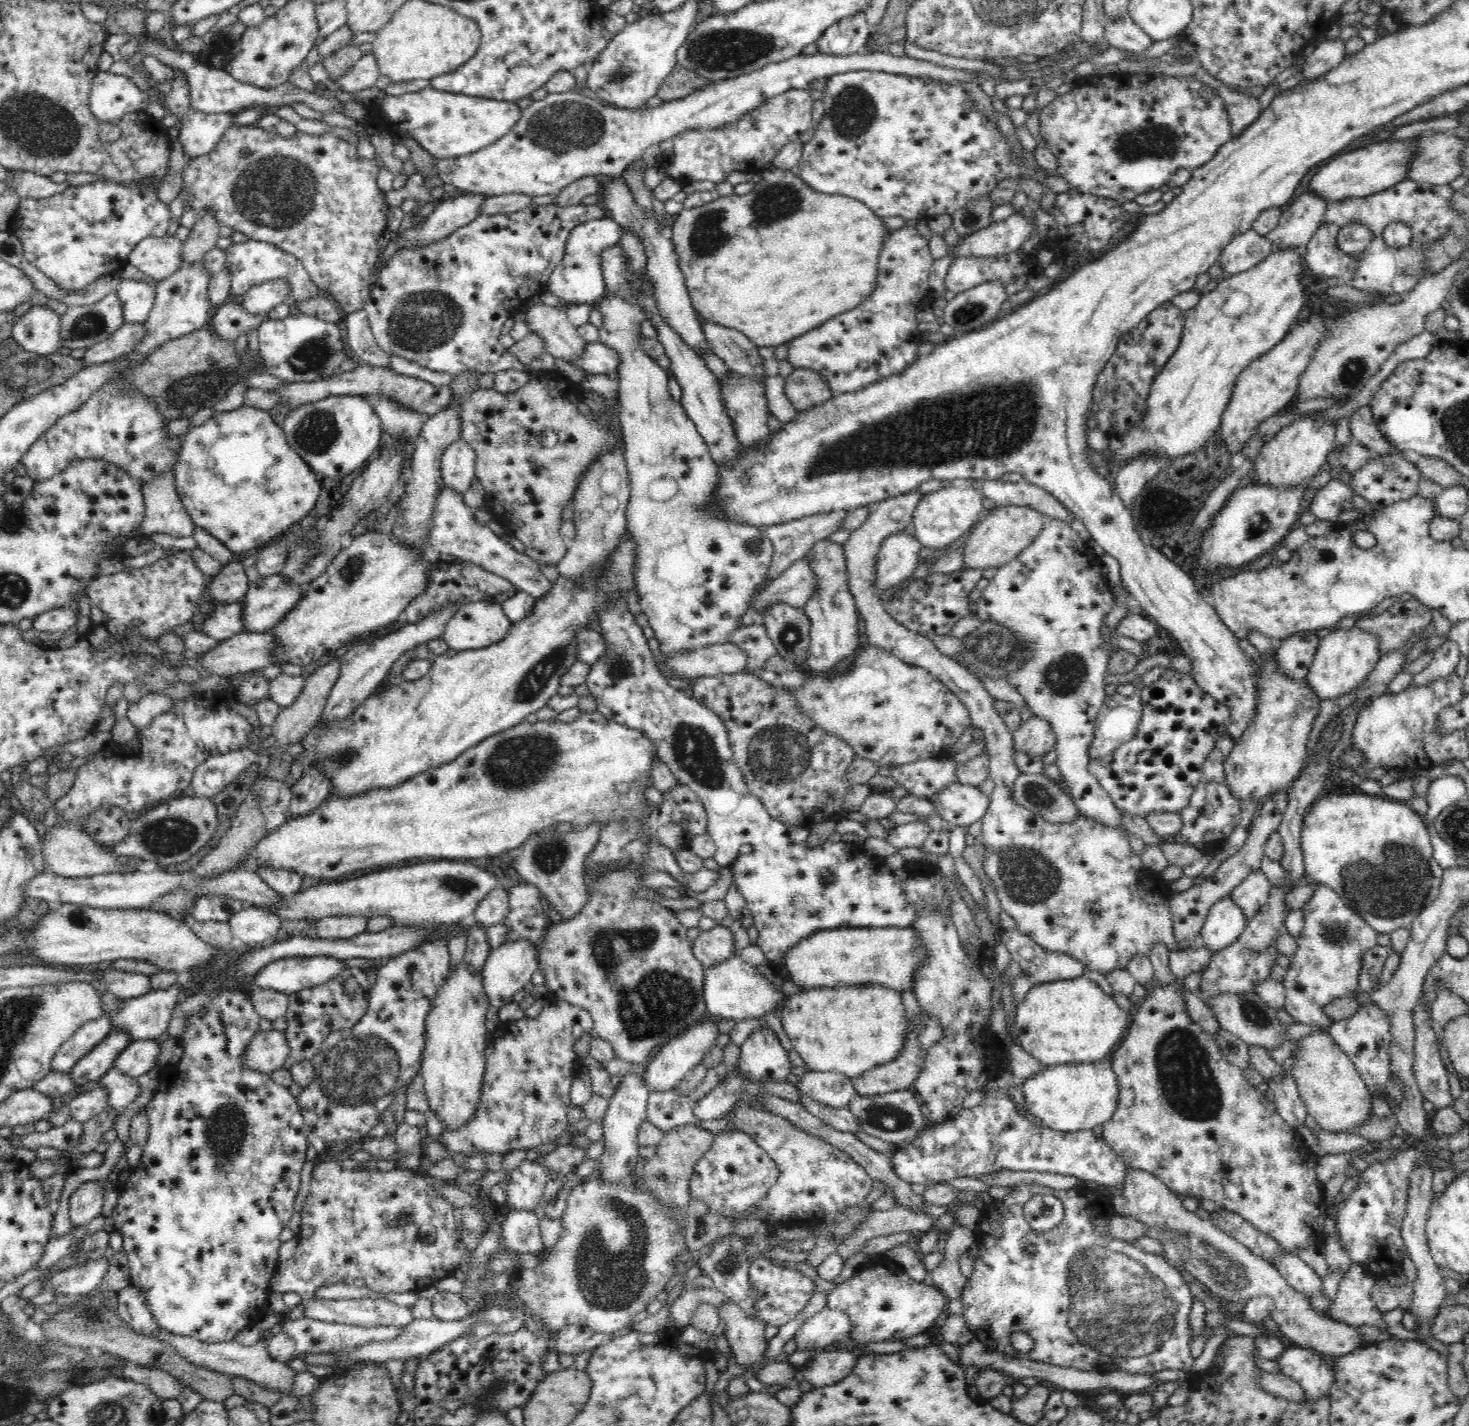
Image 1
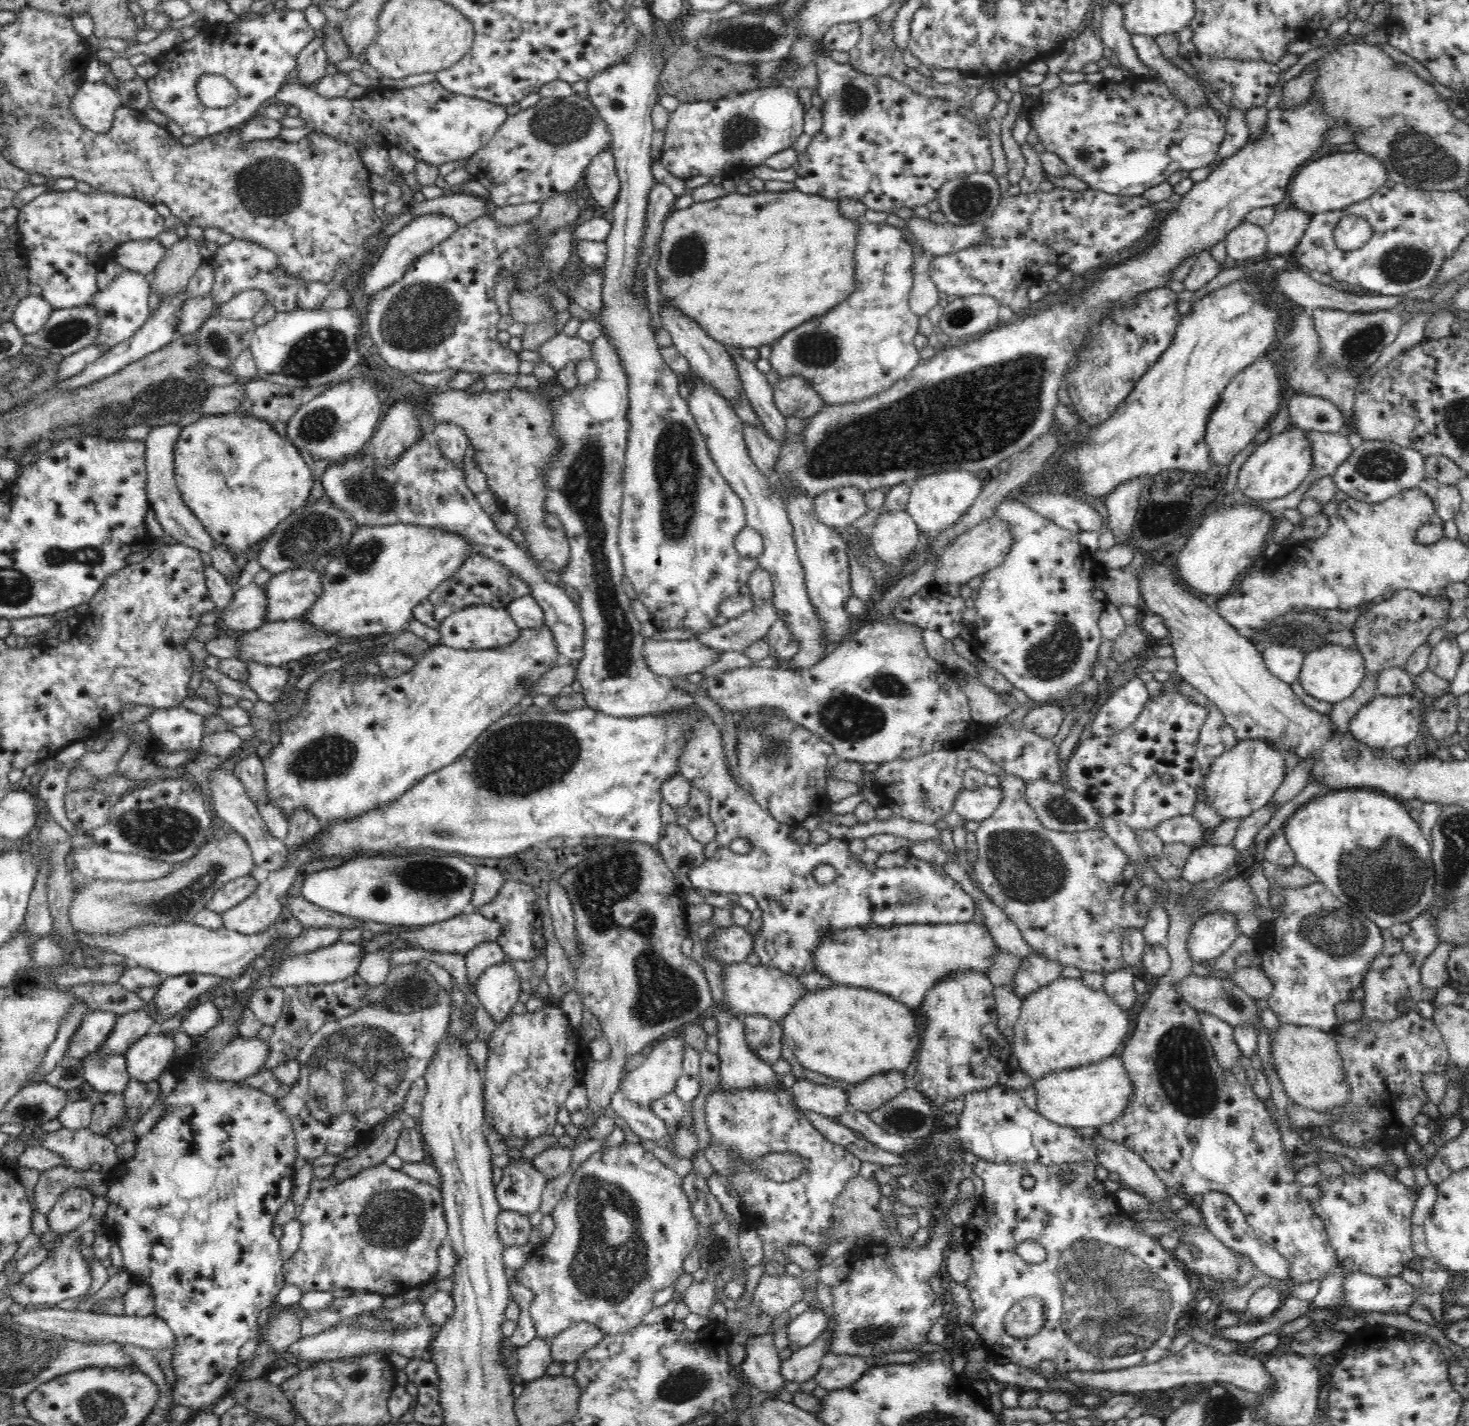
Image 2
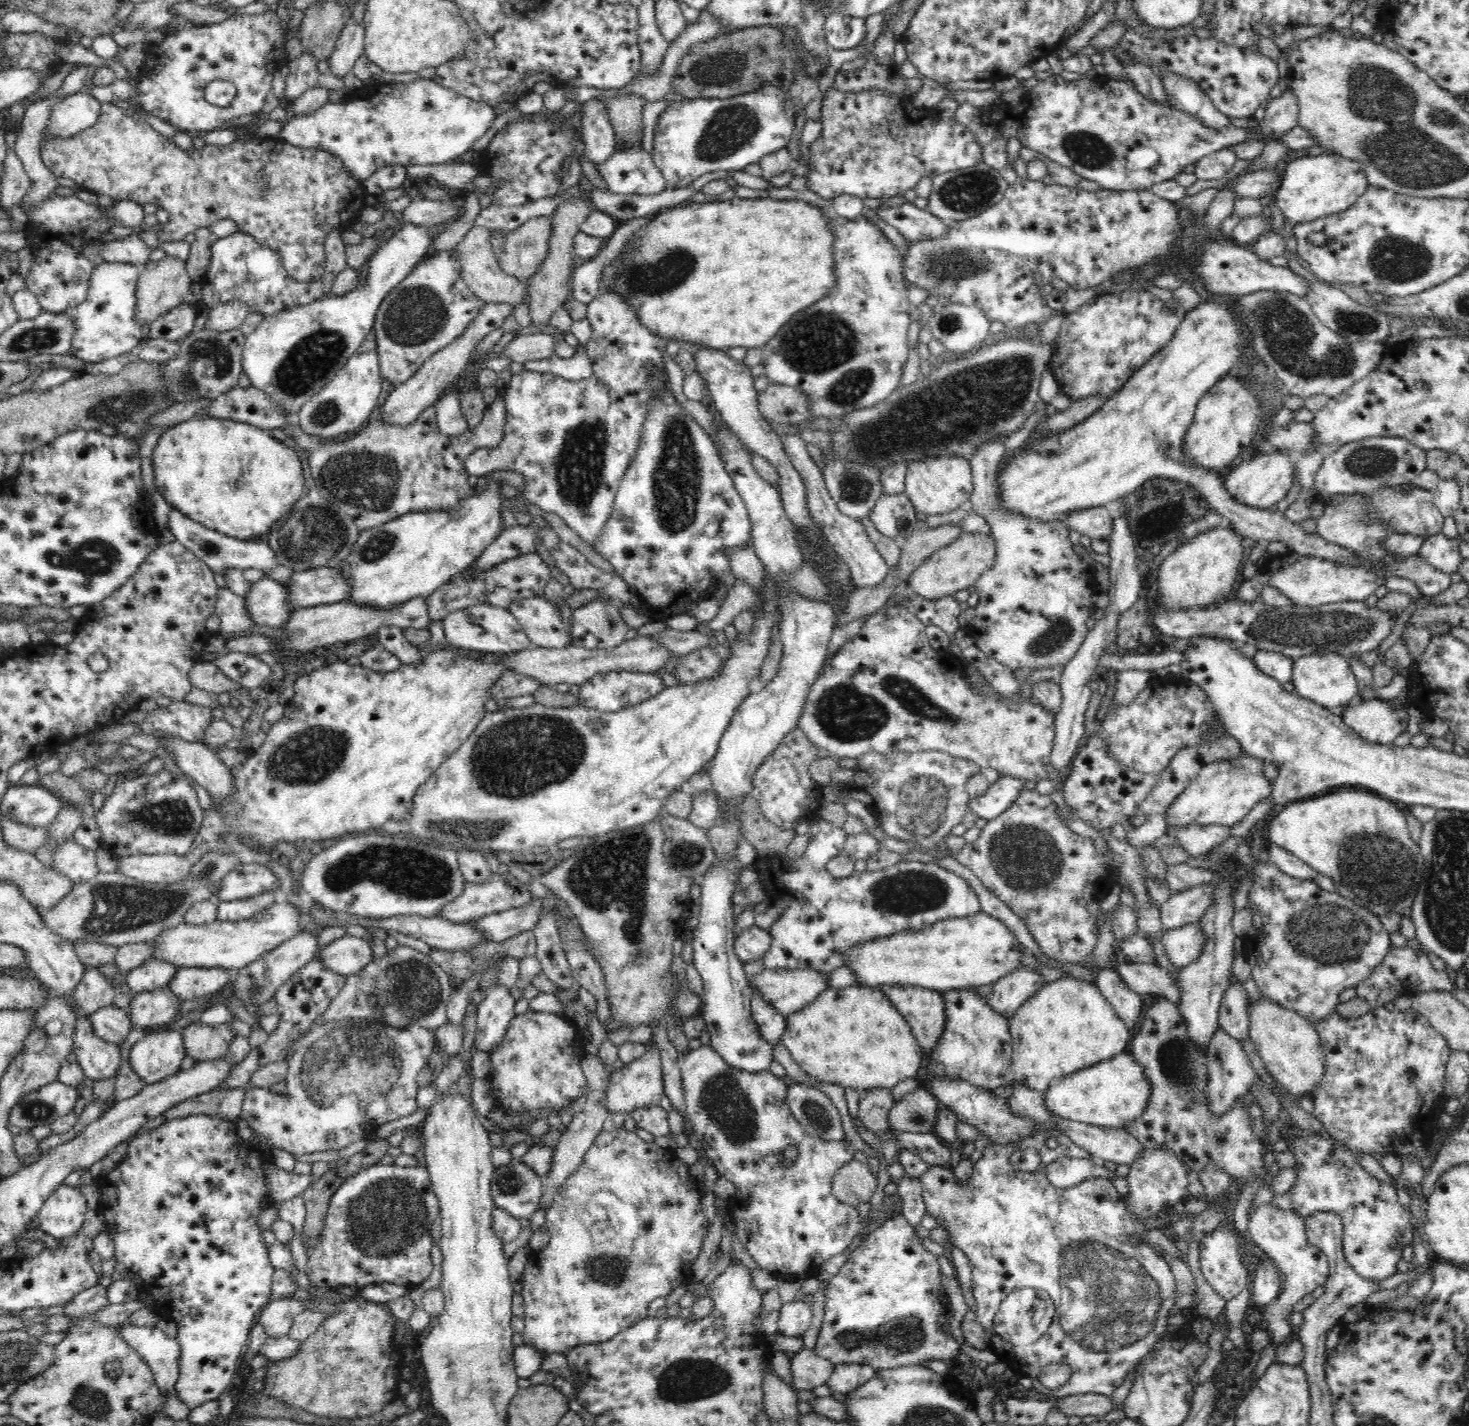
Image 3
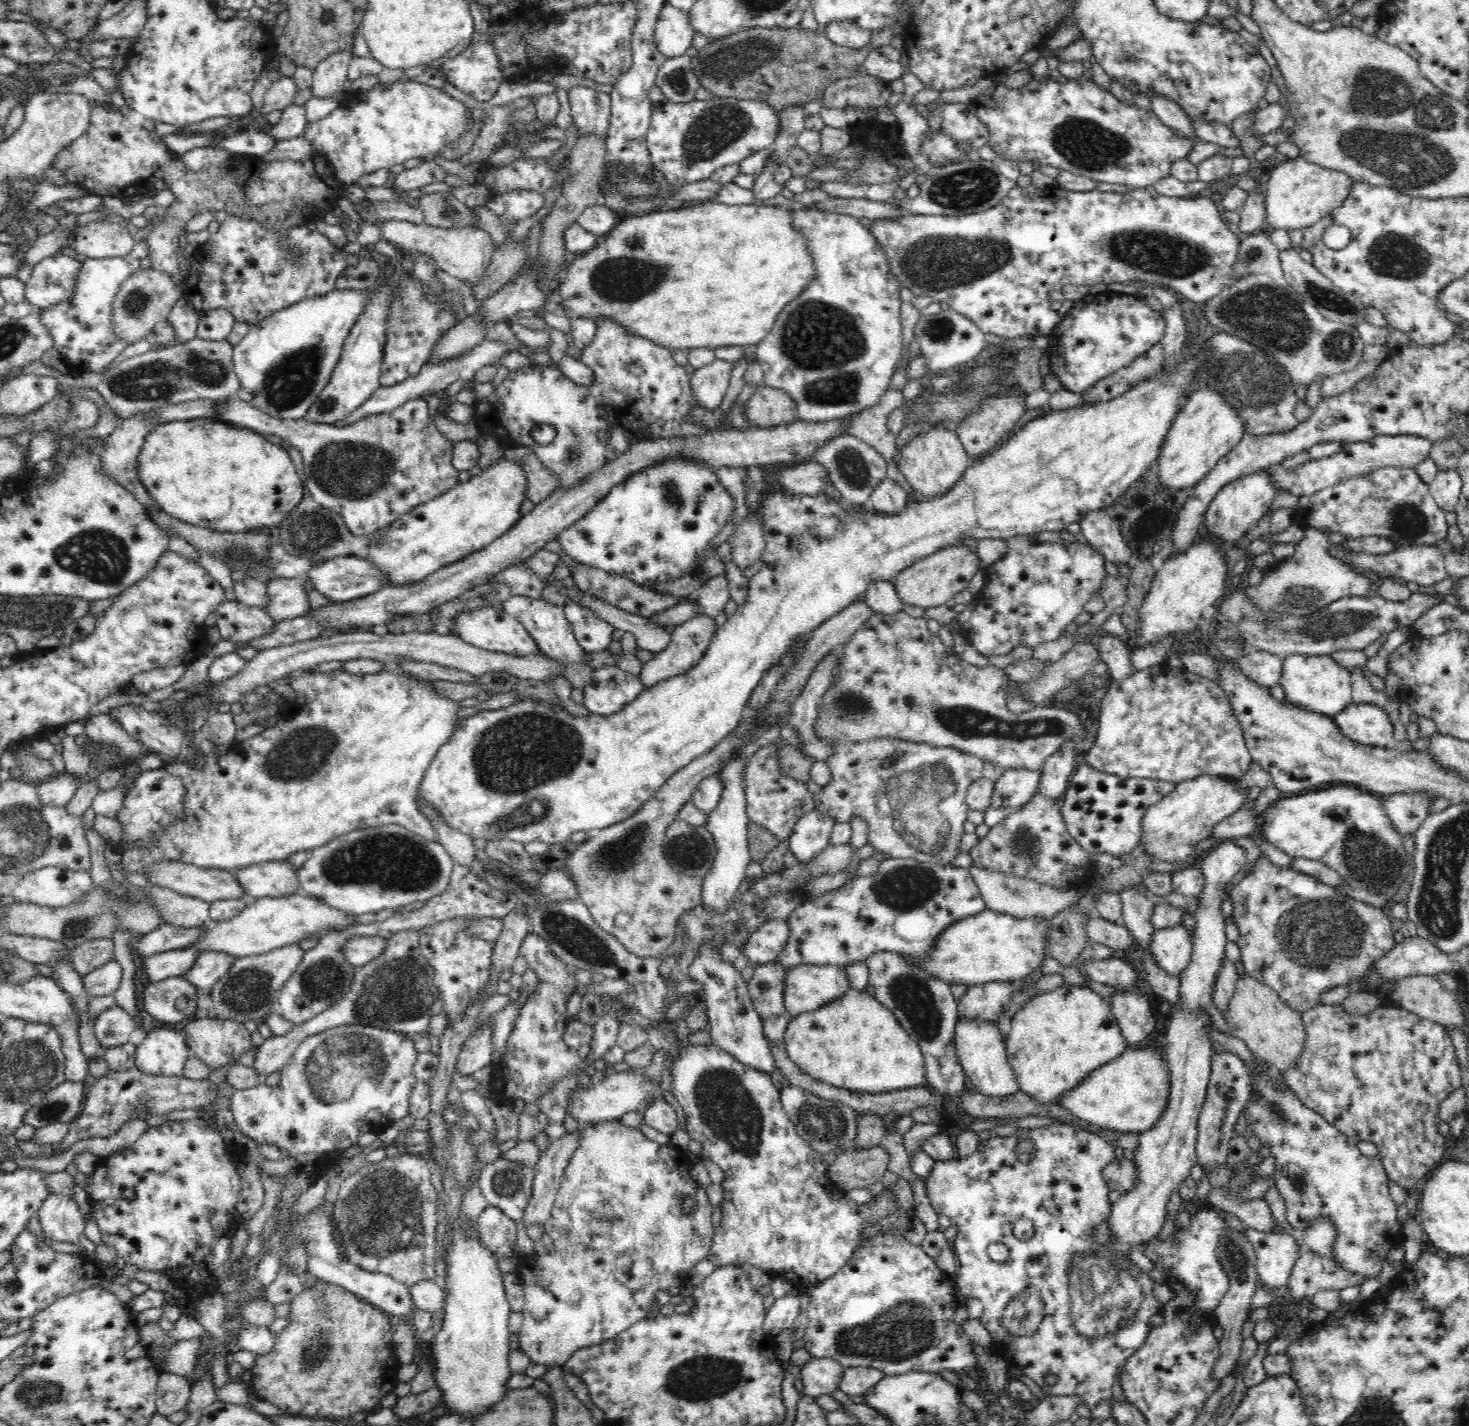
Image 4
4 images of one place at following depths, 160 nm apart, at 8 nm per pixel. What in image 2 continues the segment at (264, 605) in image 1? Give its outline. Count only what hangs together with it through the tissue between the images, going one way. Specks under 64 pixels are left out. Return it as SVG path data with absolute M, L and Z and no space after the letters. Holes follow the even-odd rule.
M302 568L291 569L277 573L263 588L266 599L268 599L267 622L294 620L301 618L314 603L318 602L320 594L322 594L321 574Z

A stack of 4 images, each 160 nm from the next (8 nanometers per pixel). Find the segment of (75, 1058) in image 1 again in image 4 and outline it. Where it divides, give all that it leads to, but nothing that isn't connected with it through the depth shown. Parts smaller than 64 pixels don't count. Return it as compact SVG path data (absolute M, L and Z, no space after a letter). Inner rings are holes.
M118 1005L113 1008L108 1008L108 1010L104 1010L101 1014L98 1014L94 1024L97 1040L104 1048L112 1048L114 1046L127 1044L130 1040L130 1034L137 1029L135 1019L129 1012L126 1012L126 1010L123 1010Z

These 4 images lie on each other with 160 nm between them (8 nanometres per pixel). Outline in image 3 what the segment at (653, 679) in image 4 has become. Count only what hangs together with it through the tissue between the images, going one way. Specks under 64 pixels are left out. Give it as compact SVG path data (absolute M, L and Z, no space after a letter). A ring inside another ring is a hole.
M708 646L680 657L675 676L683 684L696 684L700 680L710 680L718 676L722 667L722 658Z

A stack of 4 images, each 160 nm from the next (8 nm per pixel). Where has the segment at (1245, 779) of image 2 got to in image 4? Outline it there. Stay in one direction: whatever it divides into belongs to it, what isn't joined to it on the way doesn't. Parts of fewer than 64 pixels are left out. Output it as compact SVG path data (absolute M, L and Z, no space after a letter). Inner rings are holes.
M1201 774L1196 778L1178 783L1176 789L1158 800L1142 816L1140 844L1155 861L1180 862L1194 853L1194 844L1211 837L1212 829L1246 802L1247 791L1240 781L1222 776Z

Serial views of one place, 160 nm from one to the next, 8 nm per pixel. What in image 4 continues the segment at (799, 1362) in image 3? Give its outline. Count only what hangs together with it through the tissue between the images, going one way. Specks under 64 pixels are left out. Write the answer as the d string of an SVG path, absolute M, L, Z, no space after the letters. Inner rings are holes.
M811 1357L801 1367L802 1394L818 1397L821 1394L832 1394L839 1388L844 1367L834 1359Z

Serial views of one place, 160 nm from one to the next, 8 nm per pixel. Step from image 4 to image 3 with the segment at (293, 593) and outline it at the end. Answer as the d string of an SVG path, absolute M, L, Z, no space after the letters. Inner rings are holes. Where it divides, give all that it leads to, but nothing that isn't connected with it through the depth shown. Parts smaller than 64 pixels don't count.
M265 577L252 583L242 601L256 626L281 627L294 611L288 603L287 586Z

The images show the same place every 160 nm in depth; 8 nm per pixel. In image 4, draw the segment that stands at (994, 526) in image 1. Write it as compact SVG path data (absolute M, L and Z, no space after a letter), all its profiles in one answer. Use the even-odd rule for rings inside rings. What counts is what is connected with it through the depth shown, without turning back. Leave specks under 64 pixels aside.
M950 546L934 552L931 556L906 567L898 574L894 583L899 599L912 606L921 606L924 609L942 606L953 600L953 595L962 592L970 585L972 578L980 566L979 555L968 546Z

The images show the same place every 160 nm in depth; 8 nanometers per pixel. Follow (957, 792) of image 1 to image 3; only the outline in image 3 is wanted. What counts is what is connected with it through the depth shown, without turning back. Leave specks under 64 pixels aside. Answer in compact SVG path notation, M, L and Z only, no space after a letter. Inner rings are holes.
M1001 775L982 796L970 797L969 811L983 822L1000 816L1020 796L1020 792L1025 790L1025 781L1022 778Z

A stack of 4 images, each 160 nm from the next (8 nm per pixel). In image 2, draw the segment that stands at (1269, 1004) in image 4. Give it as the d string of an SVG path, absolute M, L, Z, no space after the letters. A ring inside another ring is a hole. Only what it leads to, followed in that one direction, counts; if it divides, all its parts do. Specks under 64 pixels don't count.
M1281 1024L1271 1045L1272 1061L1290 1101L1320 1113L1344 1108L1350 1098L1350 1089L1342 1056L1330 1033L1308 1026Z

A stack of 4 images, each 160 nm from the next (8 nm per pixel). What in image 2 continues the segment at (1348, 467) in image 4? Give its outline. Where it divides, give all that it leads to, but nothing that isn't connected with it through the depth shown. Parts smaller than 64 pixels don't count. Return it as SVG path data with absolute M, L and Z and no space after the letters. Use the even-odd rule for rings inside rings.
M1365 440L1362 446L1353 448L1346 462L1342 462L1332 476L1338 490L1366 504L1378 504L1396 496L1402 490L1416 488L1424 478L1425 456L1421 452L1382 440Z

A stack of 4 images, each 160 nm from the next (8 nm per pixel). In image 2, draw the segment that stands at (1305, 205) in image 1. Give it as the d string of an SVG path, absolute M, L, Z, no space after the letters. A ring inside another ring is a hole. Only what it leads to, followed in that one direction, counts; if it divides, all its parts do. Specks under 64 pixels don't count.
M1293 205L1277 210L1274 220L1263 227L1268 237L1268 255L1293 252L1313 216Z

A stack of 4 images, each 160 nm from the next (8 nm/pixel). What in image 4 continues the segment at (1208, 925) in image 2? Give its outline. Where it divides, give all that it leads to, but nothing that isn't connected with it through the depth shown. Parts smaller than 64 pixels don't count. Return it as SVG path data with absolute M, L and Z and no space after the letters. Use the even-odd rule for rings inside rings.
M1182 925L1156 930L1150 942L1150 953L1156 963L1175 977L1188 966L1192 951L1192 937Z

